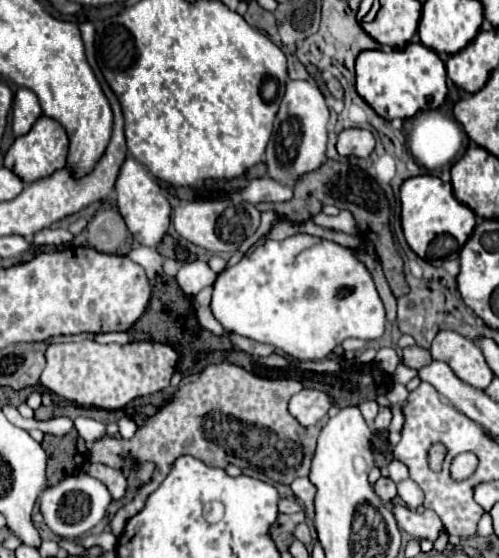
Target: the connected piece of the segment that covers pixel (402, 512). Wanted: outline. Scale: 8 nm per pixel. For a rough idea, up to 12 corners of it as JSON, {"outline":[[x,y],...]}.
{"outline":[[391,506],[399,528],[415,540],[435,542],[445,530],[431,510],[417,514]]}

